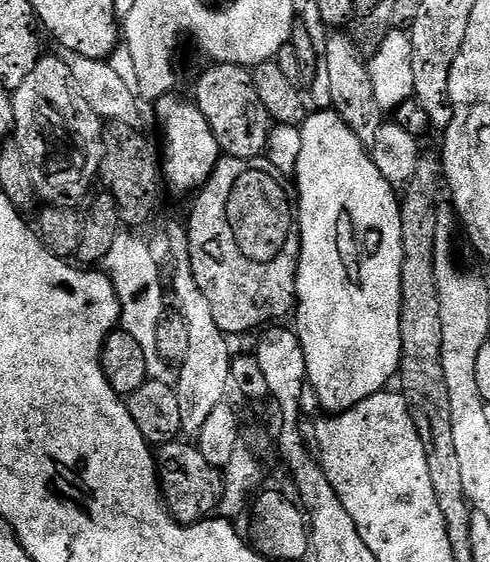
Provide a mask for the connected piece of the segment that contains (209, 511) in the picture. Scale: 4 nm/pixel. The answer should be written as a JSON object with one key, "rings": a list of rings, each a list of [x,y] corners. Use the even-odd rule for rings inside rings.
{"rings":[[[175,441],[161,444],[156,451],[156,462],[158,477],[162,485],[162,498],[175,523],[201,523],[204,516],[213,516],[219,510],[219,503],[222,499],[223,472],[217,467],[208,465],[208,461],[204,461],[204,453],[200,453],[193,442]]]}

